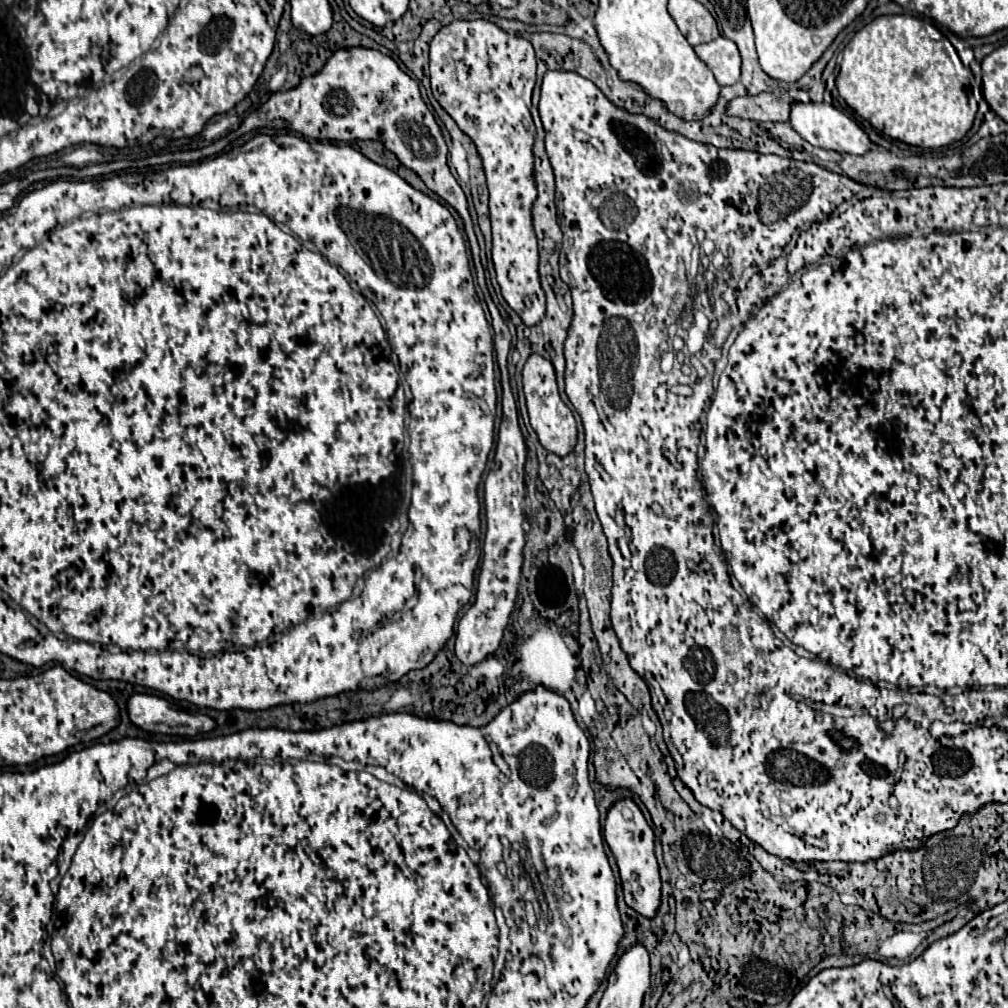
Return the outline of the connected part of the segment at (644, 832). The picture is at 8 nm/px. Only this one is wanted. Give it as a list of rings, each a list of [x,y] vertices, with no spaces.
[[[621,799],[611,805],[611,809],[607,811],[607,817],[605,817],[603,835],[605,835],[605,841],[619,865],[625,903],[631,909],[635,909],[637,913],[641,913],[645,917],[653,917],[659,907],[659,901],[661,901],[659,865],[657,865],[655,853],[653,853],[655,835],[633,799]]]

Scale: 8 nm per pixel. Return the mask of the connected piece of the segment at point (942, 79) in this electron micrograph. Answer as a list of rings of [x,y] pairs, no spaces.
[[[881,15],[865,25],[842,51],[837,91],[845,103],[885,135],[917,147],[945,147],[971,129],[977,101],[971,93],[974,75],[961,62],[950,41],[931,23],[913,15]]]

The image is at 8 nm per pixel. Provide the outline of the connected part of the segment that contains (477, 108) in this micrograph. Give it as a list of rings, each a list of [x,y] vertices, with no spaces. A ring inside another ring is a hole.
[[[453,21],[443,27],[431,41],[429,71],[431,91],[439,105],[453,117],[459,129],[475,143],[487,177],[489,191],[489,217],[492,231],[492,261],[503,299],[523,319],[525,325],[537,325],[546,313],[546,296],[539,277],[539,249],[537,235],[533,231],[533,203],[537,201],[535,181],[535,125],[529,113],[531,91],[535,87],[535,51],[523,37],[509,35],[495,23],[477,21]]]

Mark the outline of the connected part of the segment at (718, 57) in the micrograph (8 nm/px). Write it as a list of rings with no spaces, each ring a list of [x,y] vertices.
[[[719,35],[709,43],[697,45],[695,53],[713,71],[719,85],[733,85],[735,81],[739,81],[741,55],[737,45],[725,35]]]

